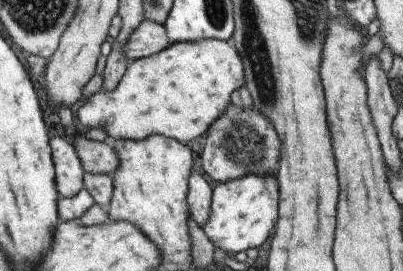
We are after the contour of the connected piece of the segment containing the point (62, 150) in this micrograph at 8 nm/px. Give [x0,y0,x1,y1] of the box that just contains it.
[50,137,84,197]

